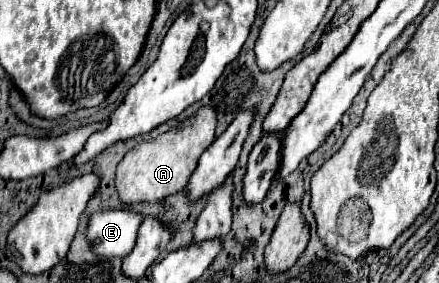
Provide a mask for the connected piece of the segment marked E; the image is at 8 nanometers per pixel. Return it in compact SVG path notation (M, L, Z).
M105 209L89 217L87 241L101 257L125 257L133 249L143 217L133 211Z

